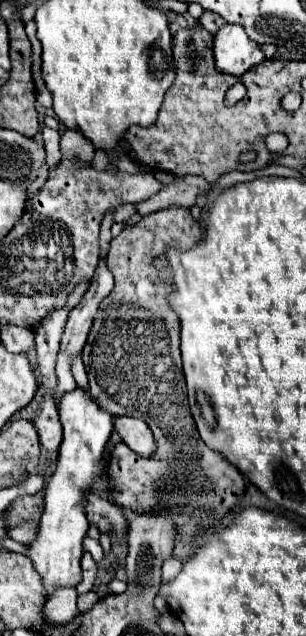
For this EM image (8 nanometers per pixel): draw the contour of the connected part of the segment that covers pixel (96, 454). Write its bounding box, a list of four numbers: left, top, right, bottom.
[26,387,114,597]

